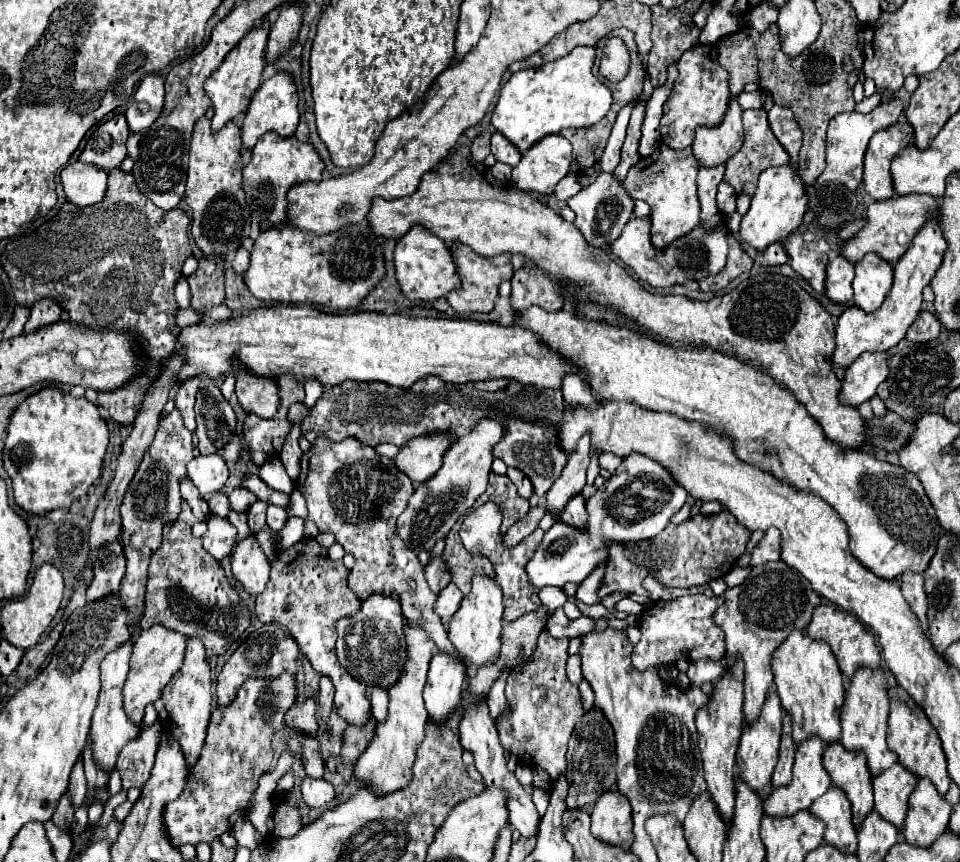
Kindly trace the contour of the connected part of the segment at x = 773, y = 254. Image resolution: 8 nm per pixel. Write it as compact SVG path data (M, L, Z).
M773 244L773 246L769 246L769 248L765 248L765 252L758 252L755 249L749 247L745 250L748 255L755 260L757 260L763 264L767 264L767 266L779 266L779 264L787 264L787 260L789 260L789 256L785 254L785 250L783 250L783 246L781 244Z

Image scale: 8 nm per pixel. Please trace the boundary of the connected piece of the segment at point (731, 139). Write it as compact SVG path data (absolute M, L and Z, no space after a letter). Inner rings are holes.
M731 100L725 120L719 126L697 128L691 148L701 166L713 168L725 164L731 156L735 156L741 150L743 144L741 114L743 110L739 108L737 100Z

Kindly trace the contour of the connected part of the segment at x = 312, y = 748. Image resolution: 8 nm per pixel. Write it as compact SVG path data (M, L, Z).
M307 736L301 740L301 762L303 762L307 776L323 778L325 760L321 760L321 746L319 746L317 738Z

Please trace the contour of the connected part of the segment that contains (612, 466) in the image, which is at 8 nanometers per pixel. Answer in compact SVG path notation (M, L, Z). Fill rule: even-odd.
M603 453L599 457L599 465L601 468L608 470L611 474L615 472L618 466L623 462L623 458L613 455L613 453Z

